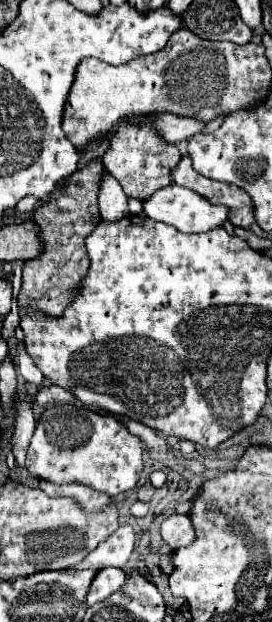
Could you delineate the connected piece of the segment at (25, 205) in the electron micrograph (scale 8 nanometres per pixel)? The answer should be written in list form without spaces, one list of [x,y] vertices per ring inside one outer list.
[[[27,196],[27,198],[23,198],[21,202],[17,202],[17,212],[19,212],[21,216],[27,216],[27,214],[31,214],[37,206],[39,206],[39,200],[33,198],[33,196]]]

